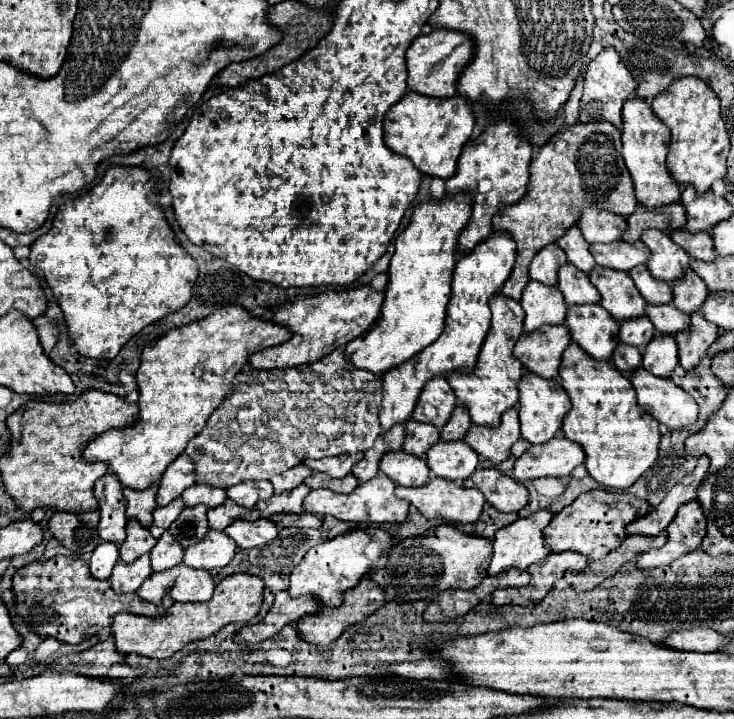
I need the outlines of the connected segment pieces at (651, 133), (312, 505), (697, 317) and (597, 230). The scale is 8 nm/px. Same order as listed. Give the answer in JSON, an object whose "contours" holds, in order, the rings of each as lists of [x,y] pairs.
{"contours":[[[[632,98],[624,104],[622,108],[622,156],[624,164],[632,174],[634,186],[636,186],[636,198],[638,204],[656,208],[656,206],[666,206],[668,202],[678,202],[680,200],[680,186],[674,182],[666,168],[666,154],[670,146],[670,128],[664,126],[664,122],[654,114],[650,104],[642,98]]],[[[378,472],[370,482],[358,484],[350,494],[336,494],[330,490],[310,490],[304,498],[304,510],[316,516],[334,516],[340,520],[354,522],[404,522],[408,516],[408,502],[394,496],[396,484],[382,472]]],[[[696,310],[692,316],[692,324],[688,330],[680,330],[674,338],[678,344],[678,364],[688,372],[700,362],[706,354],[708,346],[718,338],[718,326],[704,320],[702,312]]],[[[586,208],[580,214],[578,228],[582,230],[582,236],[586,238],[586,242],[610,244],[610,242],[622,240],[620,234],[626,230],[626,222],[618,214],[596,210],[596,208]]]]}

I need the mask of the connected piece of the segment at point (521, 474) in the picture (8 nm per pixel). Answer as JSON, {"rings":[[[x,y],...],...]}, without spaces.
{"rings":[[[552,438],[544,444],[532,444],[514,464],[514,478],[536,480],[542,476],[570,476],[572,470],[584,462],[580,444],[568,438]]]}

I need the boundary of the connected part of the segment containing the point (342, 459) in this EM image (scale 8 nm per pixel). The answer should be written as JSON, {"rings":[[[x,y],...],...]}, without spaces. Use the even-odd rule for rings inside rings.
{"rings":[[[350,454],[306,462],[306,466],[310,466],[314,472],[324,472],[324,474],[328,474],[332,478],[344,478],[346,474],[350,474],[354,464],[356,464],[356,458],[350,456]]]}

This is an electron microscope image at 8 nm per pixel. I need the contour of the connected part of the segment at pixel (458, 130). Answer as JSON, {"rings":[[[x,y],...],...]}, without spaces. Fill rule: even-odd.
{"rings":[[[408,92],[386,114],[384,142],[396,154],[410,158],[422,174],[448,180],[456,172],[458,156],[462,152],[462,146],[470,140],[474,124],[476,124],[474,112],[464,96],[438,100],[416,92]]]}

